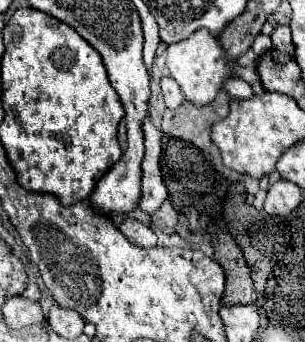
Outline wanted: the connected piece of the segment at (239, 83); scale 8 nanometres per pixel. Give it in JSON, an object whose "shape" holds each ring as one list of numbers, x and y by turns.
{"shape":[[229,79,229,81,223,85,223,91,225,91,229,97,235,97,235,99,253,97,253,89,251,89,251,85,245,83,243,79]]}

